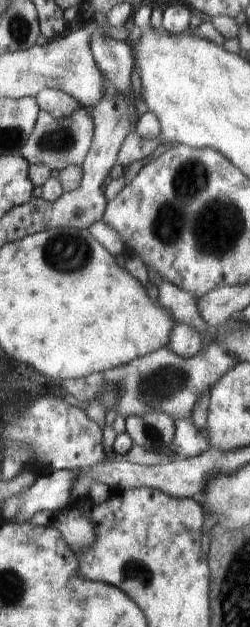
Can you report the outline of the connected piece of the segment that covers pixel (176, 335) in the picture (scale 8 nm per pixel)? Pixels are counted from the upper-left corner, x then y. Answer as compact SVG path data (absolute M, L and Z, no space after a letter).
M175 320L173 322L173 329L171 329L171 333L169 333L169 343L168 348L175 353L175 355L179 355L179 357L183 357L183 359L191 359L191 357L195 357L201 349L203 349L203 345L205 345L205 341L215 341L215 332L209 332L209 335L201 335L199 331L195 331L193 327L189 327L184 323L179 323Z

